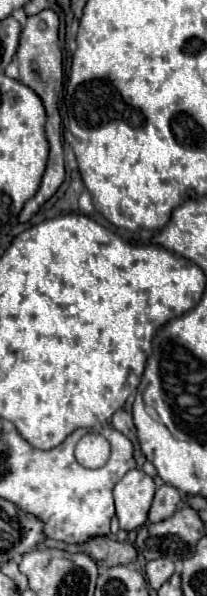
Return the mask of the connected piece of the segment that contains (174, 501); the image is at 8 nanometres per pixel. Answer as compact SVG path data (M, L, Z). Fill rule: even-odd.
M164 484L164 486L160 486L156 490L156 496L154 496L148 520L150 522L160 522L160 520L168 518L170 514L174 514L178 506L180 506L180 492L174 486Z

